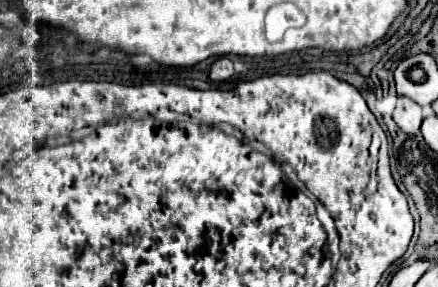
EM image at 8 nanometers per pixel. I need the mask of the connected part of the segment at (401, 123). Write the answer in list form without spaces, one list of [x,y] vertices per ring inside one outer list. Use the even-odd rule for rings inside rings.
[[[400,97],[398,105],[394,109],[394,121],[406,135],[418,135],[420,123],[422,123],[422,109],[418,103]]]

